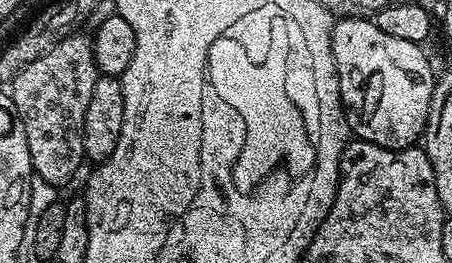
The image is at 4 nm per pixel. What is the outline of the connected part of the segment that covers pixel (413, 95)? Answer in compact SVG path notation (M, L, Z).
M338 18L334 23L332 32L332 56L336 66L336 76L340 84L340 96L342 106L346 109L346 123L350 125L350 133L355 139L372 144L380 144L380 148L392 148L393 150L403 150L415 145L425 135L426 121L428 120L430 105L432 104L433 88L436 81L436 71L430 67L430 62L426 59L423 47L416 42L399 40L397 36L388 36L388 32L380 32L380 28L373 20L368 18Z

